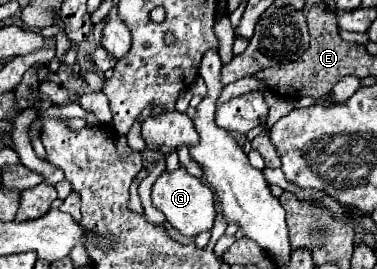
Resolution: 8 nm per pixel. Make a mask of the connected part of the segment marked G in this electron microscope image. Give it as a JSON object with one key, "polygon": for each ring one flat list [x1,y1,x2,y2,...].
{"polygon":[[176,168,172,172,164,170,152,188,152,204,166,216,166,220,178,228,184,236,196,236,214,226,216,208,214,208,214,192,196,176,188,174,186,168]]}

